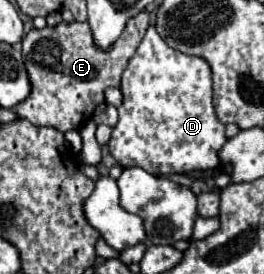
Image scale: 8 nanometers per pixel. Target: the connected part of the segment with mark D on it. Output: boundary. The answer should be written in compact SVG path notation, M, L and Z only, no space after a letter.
M151 25L147 29L141 45L137 47L137 53L131 57L127 69L123 71L121 93L123 93L123 105L117 109L119 111L119 121L113 127L111 141L109 141L109 151L119 161L121 167L141 167L147 173L189 173L189 171L205 171L205 169L221 165L219 163L219 147L223 147L223 143L227 143L227 135L225 135L225 125L219 123L219 117L215 115L215 107L213 107L213 101L211 101L213 99L213 75L211 75L211 67L209 67L207 59L197 57L197 55L185 55L181 51L175 51L173 47L167 47L167 43L157 33L155 25Z

